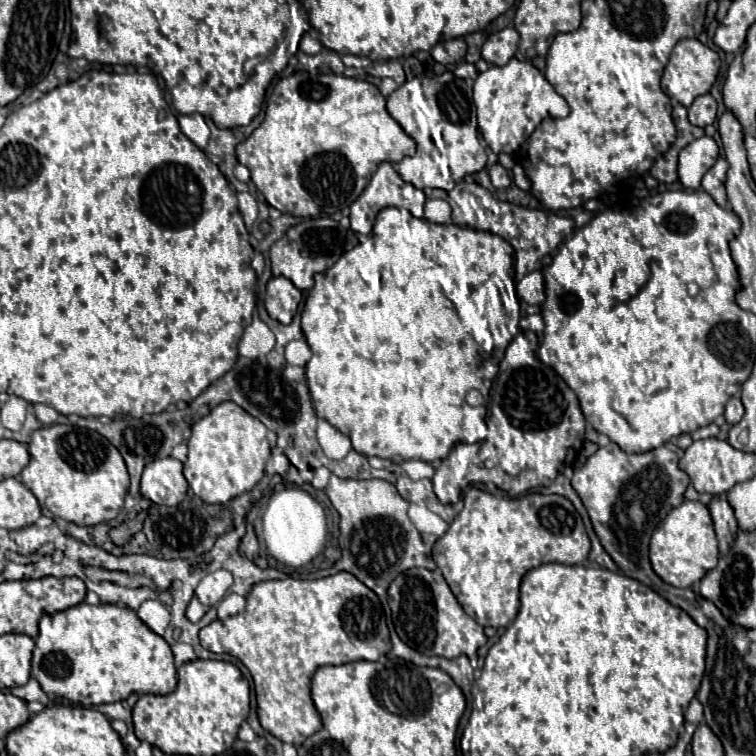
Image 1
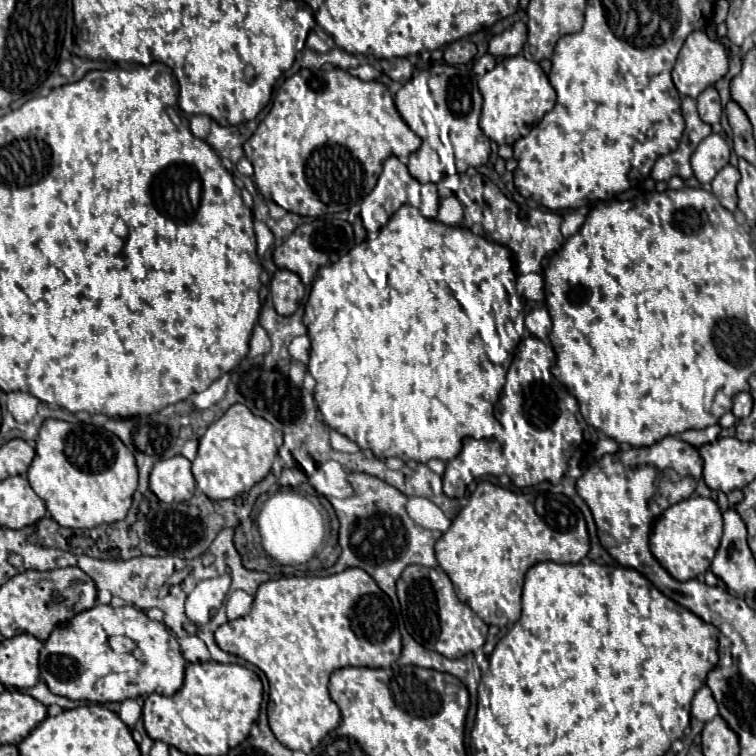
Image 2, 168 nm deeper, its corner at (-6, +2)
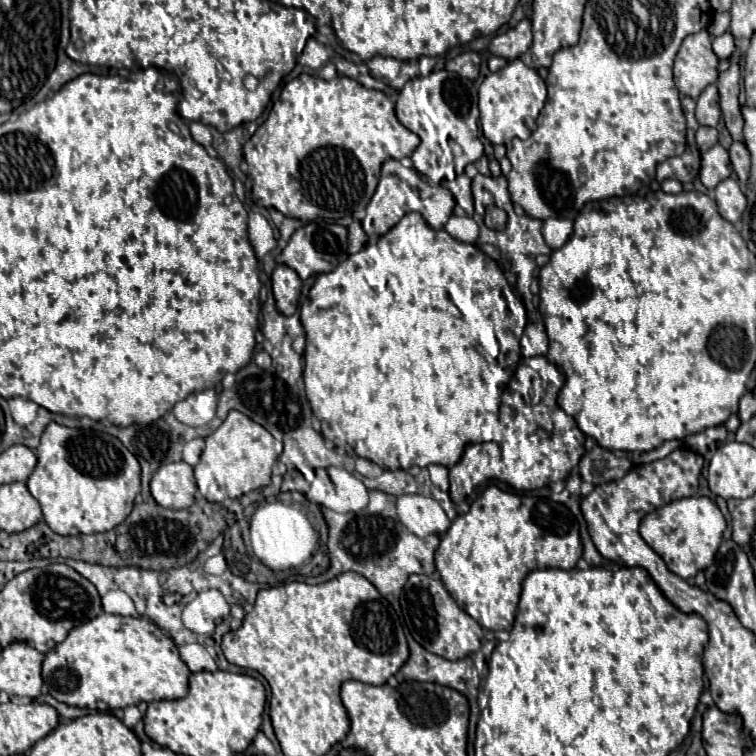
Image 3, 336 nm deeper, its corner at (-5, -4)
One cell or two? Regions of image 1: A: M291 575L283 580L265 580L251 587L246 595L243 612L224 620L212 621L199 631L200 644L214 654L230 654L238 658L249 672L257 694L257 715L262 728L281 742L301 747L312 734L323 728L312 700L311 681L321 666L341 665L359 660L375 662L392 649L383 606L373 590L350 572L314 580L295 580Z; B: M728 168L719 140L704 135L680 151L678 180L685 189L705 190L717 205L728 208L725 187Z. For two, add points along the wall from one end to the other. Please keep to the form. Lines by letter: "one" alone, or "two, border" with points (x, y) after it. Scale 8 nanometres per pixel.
A: one
B: two, border (721, 155), (702, 176), (702, 188)

